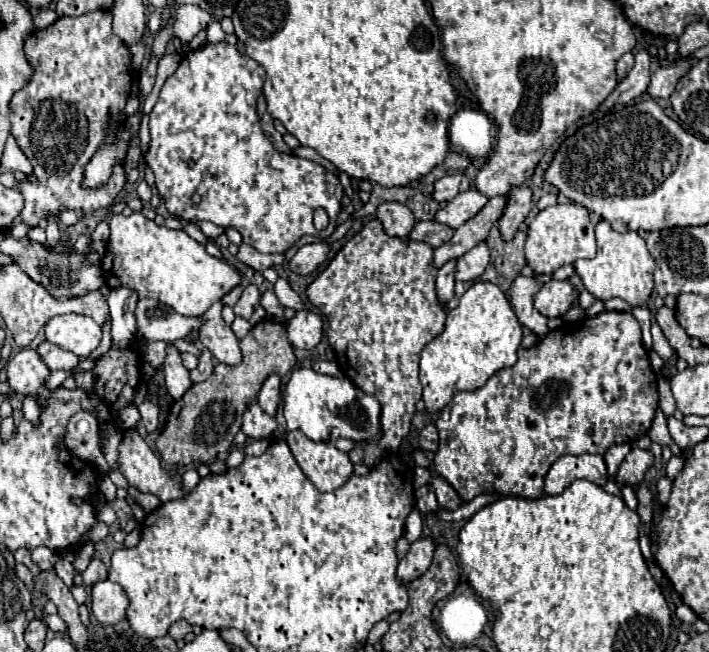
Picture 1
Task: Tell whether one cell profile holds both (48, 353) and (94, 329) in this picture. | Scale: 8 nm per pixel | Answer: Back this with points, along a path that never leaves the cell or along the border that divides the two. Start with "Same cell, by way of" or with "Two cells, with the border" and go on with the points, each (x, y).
Two cells, with the border (46, 341), (55, 344), (58, 348), (73, 352), (76, 356), (81, 357), (81, 359)

